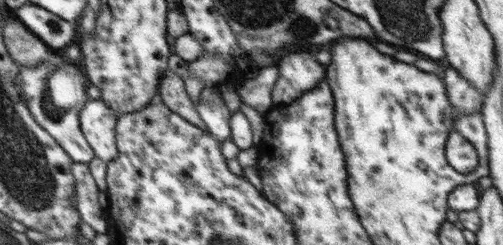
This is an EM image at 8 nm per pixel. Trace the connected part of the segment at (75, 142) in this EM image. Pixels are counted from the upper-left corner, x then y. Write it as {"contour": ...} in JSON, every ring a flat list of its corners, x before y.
{"contour":[[40,63,38,67,20,67,20,73,16,81,20,83,20,91,22,91,22,99,26,101,28,105,28,113,34,117,36,123,39,123,42,127,58,144,60,147,73,159,76,163,88,164,95,155,93,149,88,144,88,141,84,138,81,131,80,123,80,109,81,105,70,108,57,108,49,98,46,80,46,67,48,63]]}

